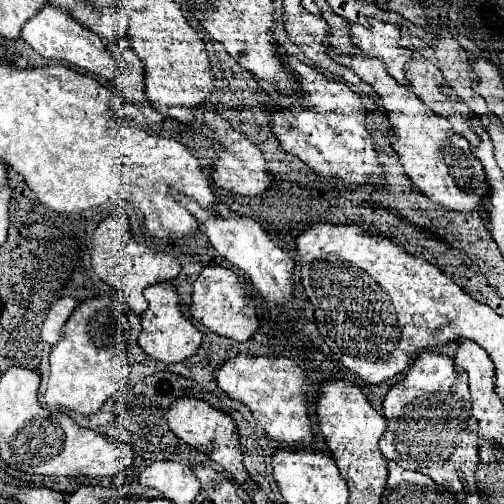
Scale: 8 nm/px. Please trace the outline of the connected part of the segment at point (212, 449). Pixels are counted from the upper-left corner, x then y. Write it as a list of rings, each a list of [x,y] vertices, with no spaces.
[[[180,397],[168,411],[168,425],[176,437],[180,437],[184,443],[190,447],[196,447],[198,451],[206,453],[212,461],[216,461],[226,473],[230,473],[236,481],[246,481],[246,469],[242,461],[242,451],[240,451],[240,439],[238,439],[238,429],[234,421],[228,417],[228,413],[218,411],[210,407],[206,401],[192,399],[192,397]]]

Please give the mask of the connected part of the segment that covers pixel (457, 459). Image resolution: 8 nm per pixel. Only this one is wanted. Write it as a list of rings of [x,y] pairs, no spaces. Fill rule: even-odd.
[[[430,351],[422,353],[412,363],[408,375],[392,385],[384,397],[382,407],[384,417],[388,419],[388,429],[378,441],[382,455],[400,463],[404,469],[426,473],[446,489],[466,489],[474,493],[478,423],[472,419],[470,403],[468,379],[456,375],[452,359]],[[462,475],[466,475],[466,487],[462,485]]]

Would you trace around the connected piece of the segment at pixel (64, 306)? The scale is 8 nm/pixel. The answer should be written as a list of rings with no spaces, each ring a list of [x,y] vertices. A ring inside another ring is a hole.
[[[62,297],[52,305],[52,309],[48,311],[48,315],[42,323],[42,335],[44,335],[46,343],[56,345],[60,341],[60,329],[68,321],[68,317],[72,315],[76,305],[78,305],[78,301],[74,301],[70,297]]]

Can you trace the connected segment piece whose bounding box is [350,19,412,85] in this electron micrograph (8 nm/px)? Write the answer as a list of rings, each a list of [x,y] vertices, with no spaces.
[[[370,19],[368,27],[364,27],[364,25],[350,21],[350,39],[360,51],[382,59],[386,63],[388,73],[400,85],[408,85],[402,69],[404,69],[406,61],[412,57],[412,51],[398,45],[398,41],[400,41],[400,27],[398,25]]]

